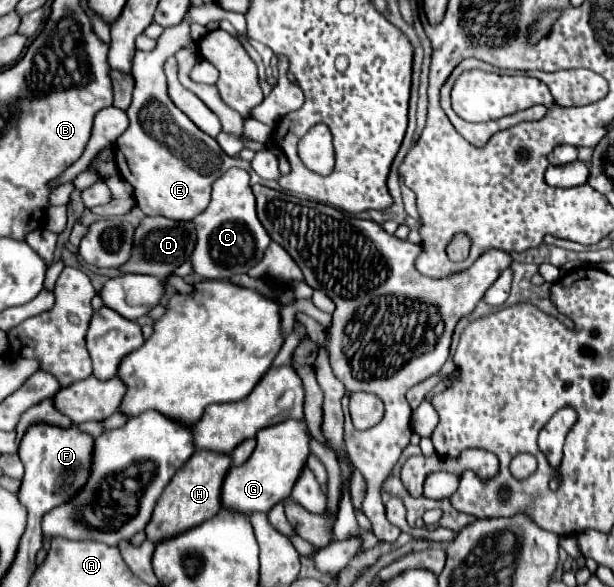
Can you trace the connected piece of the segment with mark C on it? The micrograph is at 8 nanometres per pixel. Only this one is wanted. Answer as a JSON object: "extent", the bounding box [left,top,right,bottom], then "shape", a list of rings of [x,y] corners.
{"extent":[191,167,271,279],"shape":[[[233,167],[213,183],[209,207],[193,219],[197,227],[197,245],[191,255],[193,269],[203,279],[229,279],[237,273],[247,273],[261,261],[265,249],[271,243],[267,231],[257,219],[255,197],[249,185],[249,173]]]}

